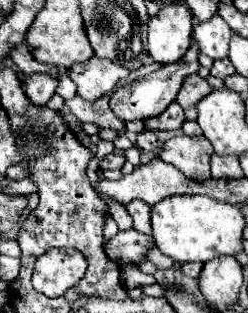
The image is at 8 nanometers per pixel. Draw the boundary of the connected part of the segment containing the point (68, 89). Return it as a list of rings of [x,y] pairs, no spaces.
[[[62,72],[62,74],[60,74],[60,86],[58,86],[56,92],[58,92],[64,100],[70,100],[70,98],[76,96],[76,86],[74,86],[72,82],[68,82],[66,78],[68,78],[68,74]]]

